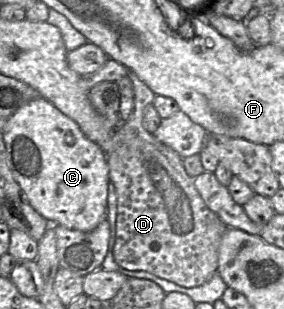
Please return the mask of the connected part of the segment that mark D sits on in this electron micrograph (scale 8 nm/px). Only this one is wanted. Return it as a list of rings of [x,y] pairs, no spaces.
[[[132,71],[128,72],[134,92],[134,110],[112,137],[112,151],[106,153],[109,179],[117,192],[116,239],[113,257],[117,265],[131,271],[146,271],[183,287],[205,283],[217,270],[221,238],[227,228],[211,211],[187,175],[183,159],[169,146],[157,140],[143,126],[144,109],[156,94]]]

